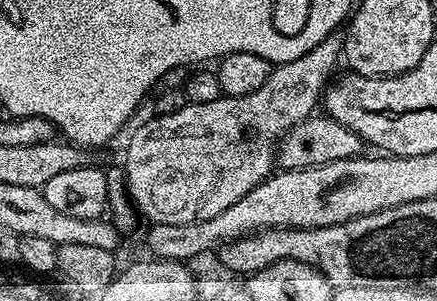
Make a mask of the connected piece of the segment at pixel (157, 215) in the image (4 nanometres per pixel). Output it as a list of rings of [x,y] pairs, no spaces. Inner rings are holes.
[[[334,33],[332,35],[328,35],[322,43],[319,45],[315,45],[315,49],[311,49],[307,53],[303,53],[303,57],[295,57],[295,61],[287,61],[286,63],[279,63],[274,66],[274,69],[271,74],[267,77],[267,81],[263,81],[263,85],[259,85],[259,89],[255,89],[255,93],[247,93],[246,95],[225,95],[220,99],[216,99],[215,101],[207,101],[206,103],[191,103],[186,102],[186,105],[183,109],[179,109],[179,113],[167,113],[166,115],[157,115],[156,117],[152,117],[153,119],[149,119],[145,124],[142,125],[141,128],[138,129],[137,132],[134,133],[133,136],[129,139],[129,148],[125,151],[125,163],[123,162],[123,170],[124,170],[124,182],[125,182],[125,190],[128,191],[128,196],[132,200],[132,204],[134,208],[143,216],[146,215],[146,220],[149,223],[162,223],[163,225],[187,225],[188,223],[200,223],[203,219],[210,219],[211,217],[219,217],[219,213],[223,213],[223,209],[227,209],[227,205],[235,205],[235,201],[239,201],[239,197],[243,197],[247,193],[251,193],[251,189],[255,189],[255,185],[259,185],[263,182],[264,179],[268,179],[271,172],[275,167],[275,156],[277,153],[278,146],[280,144],[281,138],[287,134],[289,130],[291,130],[295,125],[299,125],[302,123],[304,119],[309,118],[310,115],[314,114],[318,110],[319,104],[323,99],[323,92],[330,82],[331,76],[329,74],[332,73],[333,70],[337,67],[337,62],[340,64],[343,59],[343,39],[340,34]]]

